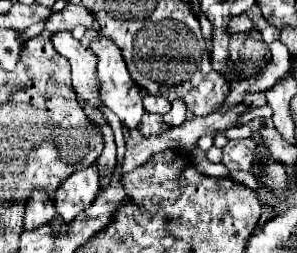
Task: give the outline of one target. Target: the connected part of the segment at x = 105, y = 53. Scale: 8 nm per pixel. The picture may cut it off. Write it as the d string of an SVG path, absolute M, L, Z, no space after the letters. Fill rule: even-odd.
M99 37L93 39L89 49L93 51L93 55L97 55L97 79L99 79L99 87L101 87L101 99L103 103L121 119L121 123L129 129L137 129L141 123L141 117L145 113L143 109L143 101L141 101L141 89L139 85L131 79L127 65L123 61L121 49L107 37Z

